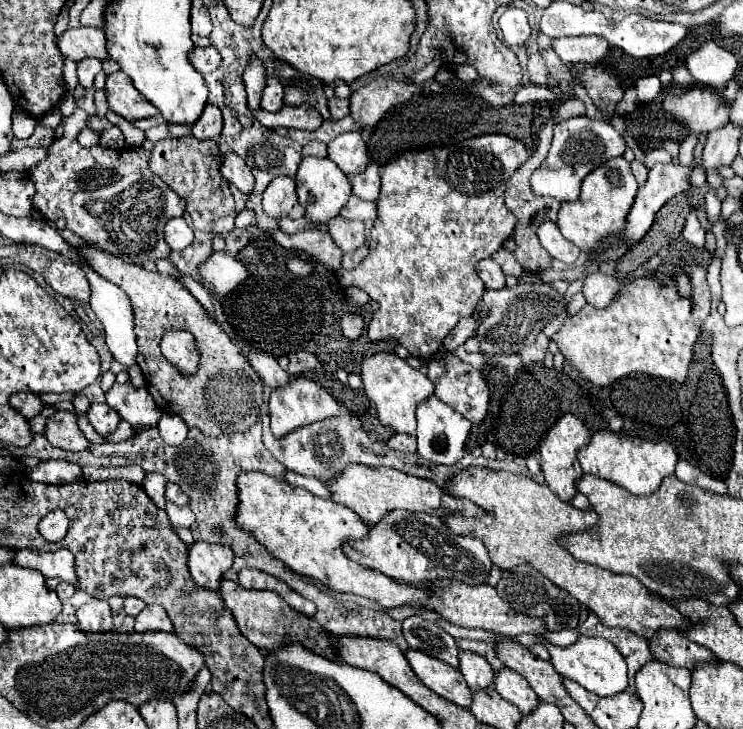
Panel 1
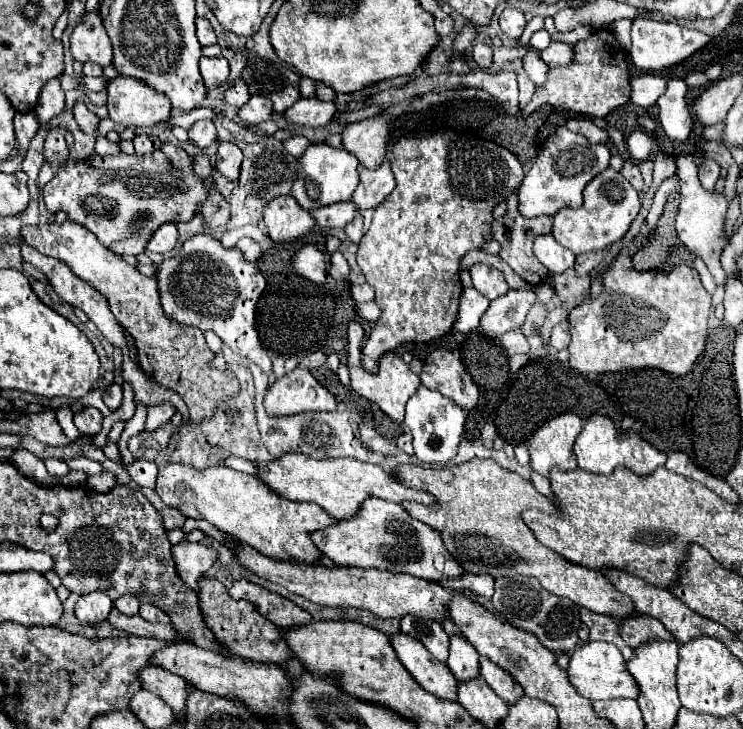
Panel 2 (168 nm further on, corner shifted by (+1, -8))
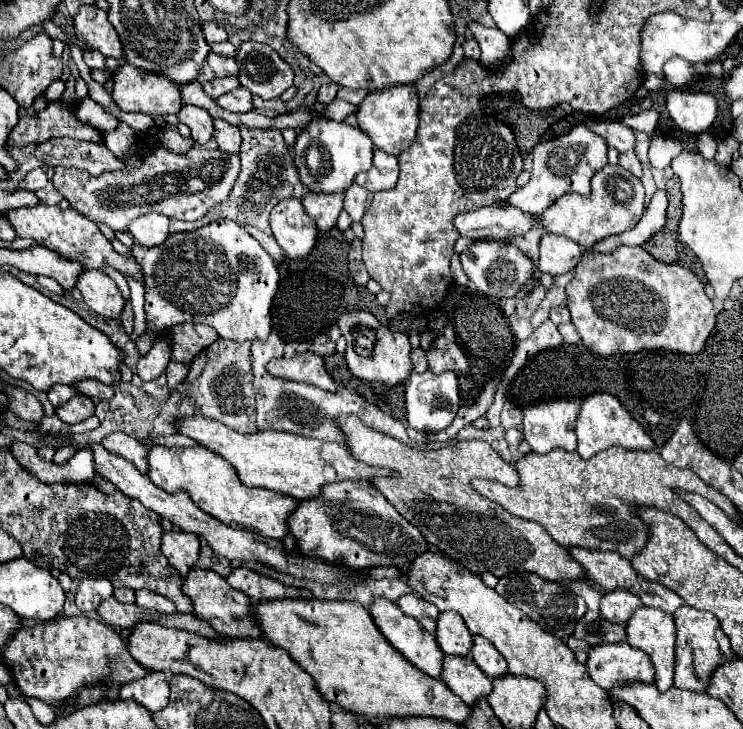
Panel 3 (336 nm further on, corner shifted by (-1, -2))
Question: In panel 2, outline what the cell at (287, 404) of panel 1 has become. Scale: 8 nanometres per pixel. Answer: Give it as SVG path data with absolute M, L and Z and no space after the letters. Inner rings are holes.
M294 368L266 390L264 408L272 418L280 418L302 412L334 412L336 400L308 370Z

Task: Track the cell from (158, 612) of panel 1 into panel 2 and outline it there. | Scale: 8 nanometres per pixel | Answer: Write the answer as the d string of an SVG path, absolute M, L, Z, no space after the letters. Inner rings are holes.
M142 604L140 606L140 616L148 622L160 622L160 624L170 624L170 618L156 606L152 604Z

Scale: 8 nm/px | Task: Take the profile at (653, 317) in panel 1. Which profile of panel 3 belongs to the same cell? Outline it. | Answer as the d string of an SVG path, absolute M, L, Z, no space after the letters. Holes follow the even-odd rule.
M618 246L608 254L594 250L584 252L574 268L574 278L566 286L566 300L572 324L582 336L582 342L598 356L658 350L664 348L664 344L666 350L696 354L706 344L717 318L712 300L704 292L704 284L692 270L678 264L664 264L642 246Z

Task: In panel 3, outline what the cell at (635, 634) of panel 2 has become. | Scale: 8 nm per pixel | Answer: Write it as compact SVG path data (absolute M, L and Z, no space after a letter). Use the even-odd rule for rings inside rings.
M616 588L612 592L606 592L600 600L600 614L616 624L626 624L628 616L632 616L634 608L642 606L642 600L638 596L632 596L628 590Z

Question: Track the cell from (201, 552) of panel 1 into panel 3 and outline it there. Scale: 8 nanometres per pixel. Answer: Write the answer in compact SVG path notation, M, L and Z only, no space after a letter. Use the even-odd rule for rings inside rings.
M170 530L162 534L162 554L168 558L170 566L180 572L182 578L190 572L192 564L198 560L200 542L196 534Z

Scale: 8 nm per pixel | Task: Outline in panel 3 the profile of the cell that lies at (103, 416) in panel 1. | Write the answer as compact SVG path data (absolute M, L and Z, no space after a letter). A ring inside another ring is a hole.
M76 394L68 402L56 406L56 416L66 424L76 424L94 414L94 402L88 396Z

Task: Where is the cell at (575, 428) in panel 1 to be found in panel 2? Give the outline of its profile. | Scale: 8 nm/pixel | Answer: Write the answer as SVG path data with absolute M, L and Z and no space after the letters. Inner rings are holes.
M572 412L560 414L542 424L542 428L536 430L528 442L532 470L544 478L550 478L552 468L566 472L574 470L578 464L572 446L582 428L582 420Z

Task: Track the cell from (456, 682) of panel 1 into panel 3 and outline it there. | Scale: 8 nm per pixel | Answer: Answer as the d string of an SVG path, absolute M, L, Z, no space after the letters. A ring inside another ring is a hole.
M374 598L370 604L370 616L374 620L374 624L378 626L378 630L384 634L384 638L406 658L410 660L416 668L420 668L422 672L426 672L428 676L436 678L440 676L440 660L444 658L444 652L440 652L440 646L436 644L434 636L420 628L420 624L416 620L412 620L410 616L406 616L404 612L400 612L400 608L386 600L386 598Z

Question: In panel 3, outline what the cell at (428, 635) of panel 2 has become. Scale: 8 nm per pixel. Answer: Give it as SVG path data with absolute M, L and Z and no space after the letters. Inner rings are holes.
M404 594L396 600L396 604L402 608L404 614L416 618L430 634L436 632L436 616L440 614L440 610L432 602L426 602L414 594Z

